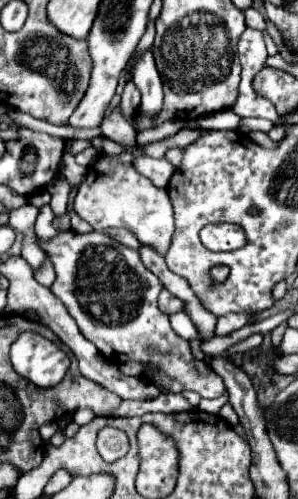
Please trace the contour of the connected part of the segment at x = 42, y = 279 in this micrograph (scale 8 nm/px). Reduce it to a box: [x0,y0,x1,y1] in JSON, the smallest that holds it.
[34,258,55,288]

